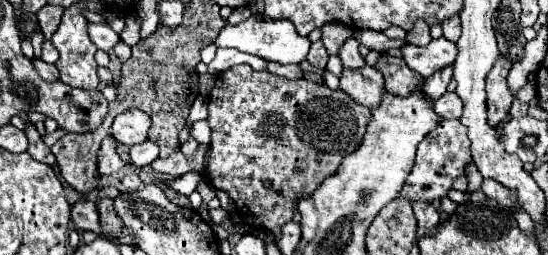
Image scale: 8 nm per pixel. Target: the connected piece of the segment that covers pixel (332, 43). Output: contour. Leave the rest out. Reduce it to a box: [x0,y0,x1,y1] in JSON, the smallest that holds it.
[320,22,352,54]

